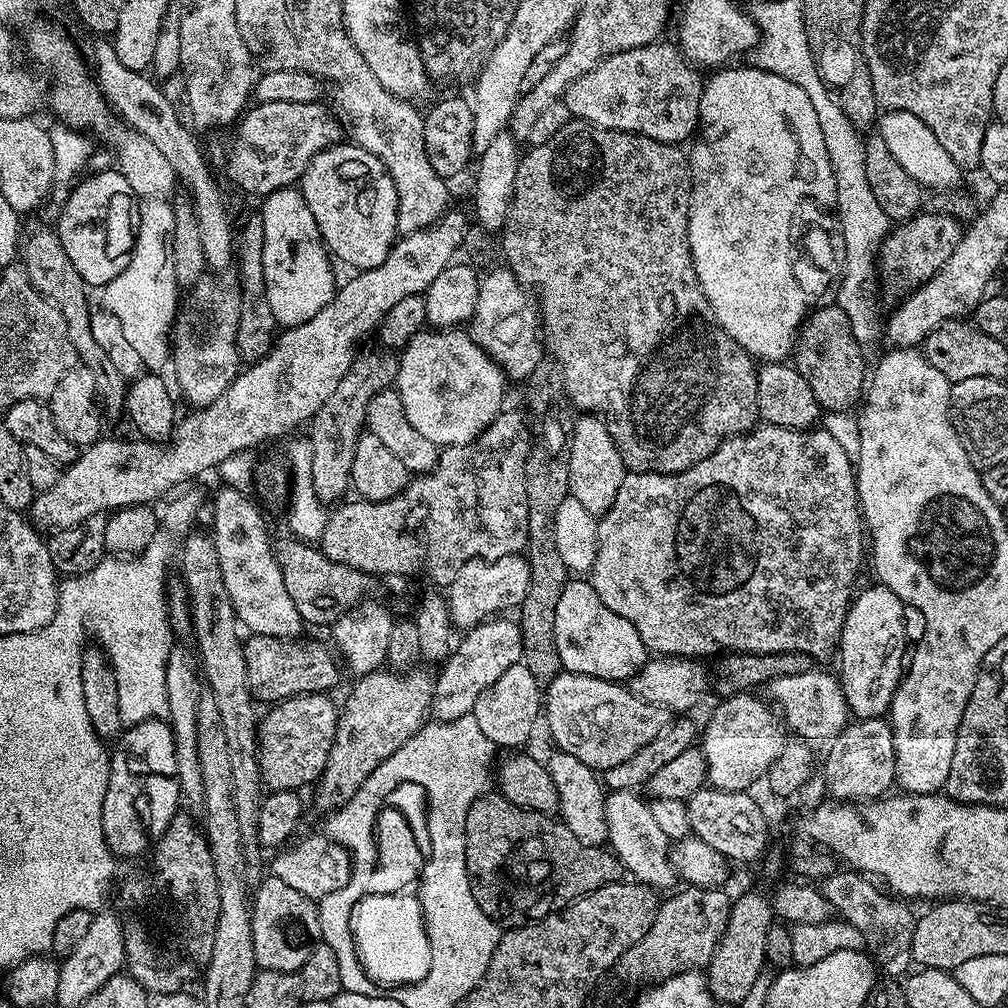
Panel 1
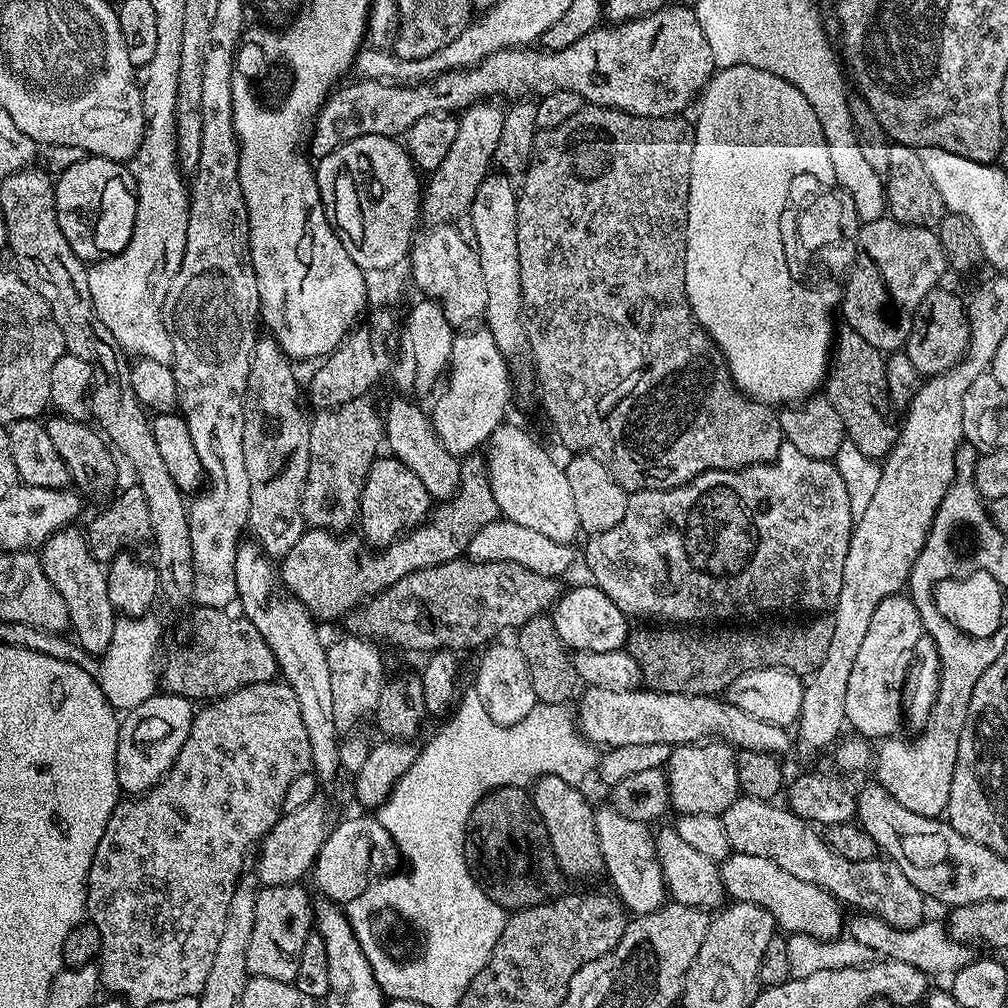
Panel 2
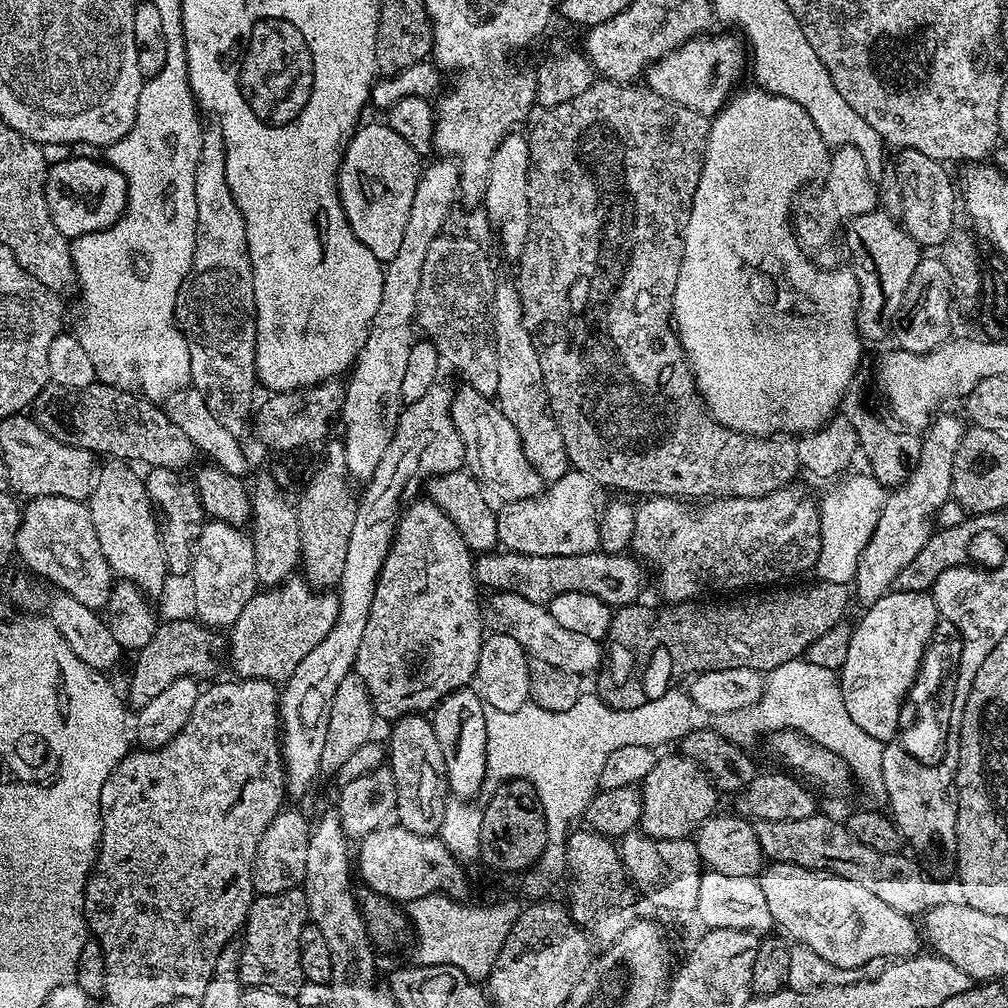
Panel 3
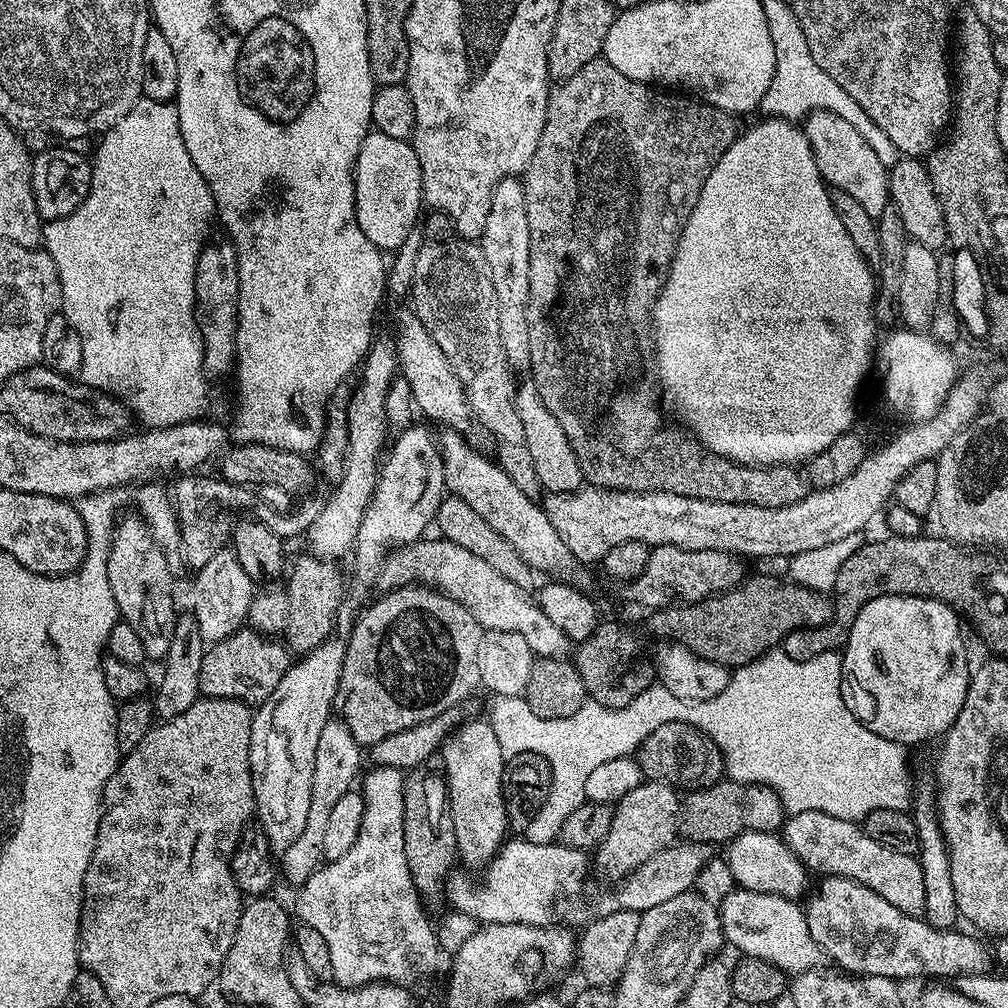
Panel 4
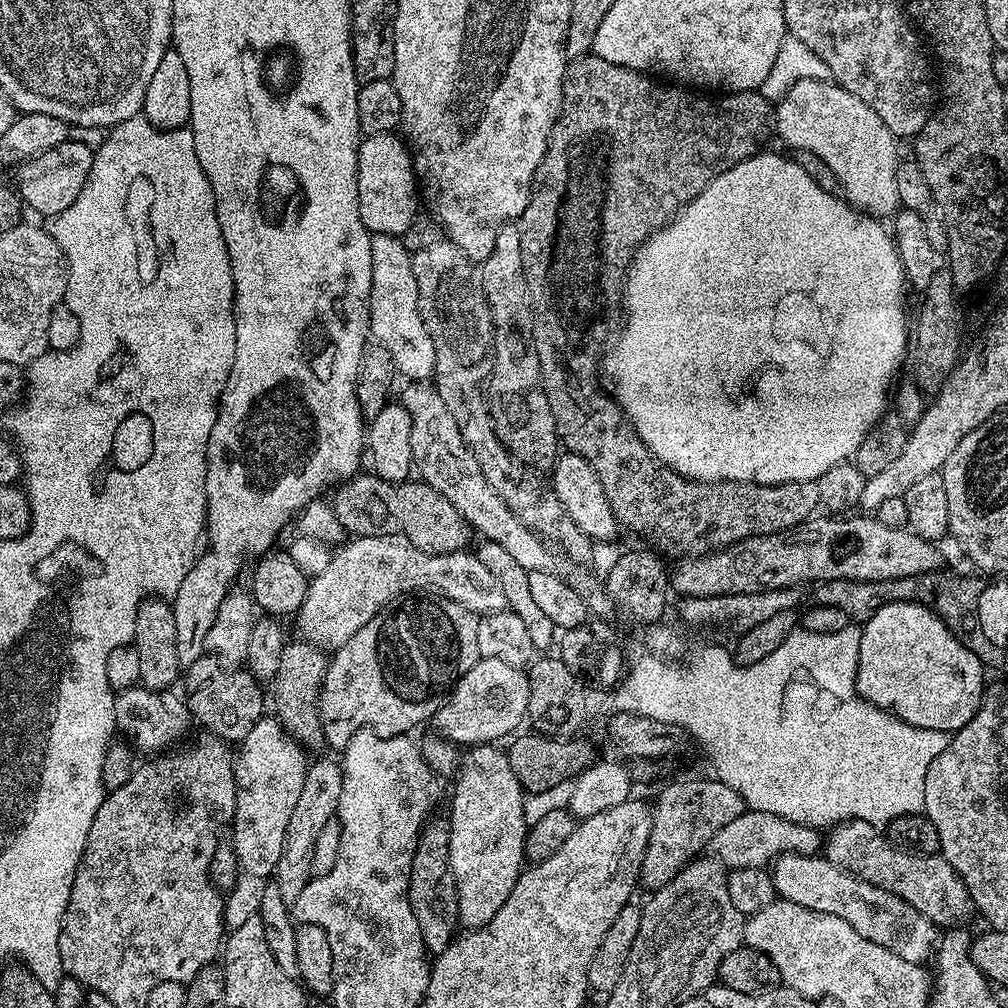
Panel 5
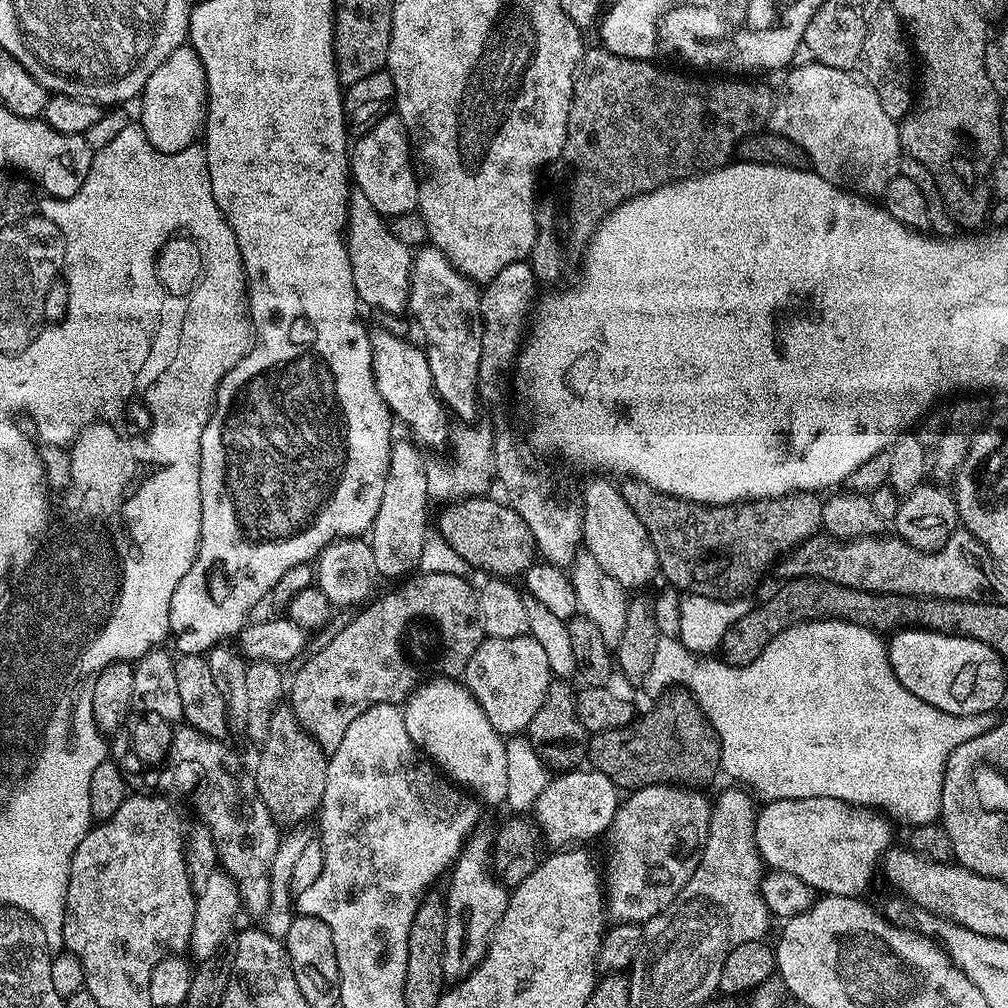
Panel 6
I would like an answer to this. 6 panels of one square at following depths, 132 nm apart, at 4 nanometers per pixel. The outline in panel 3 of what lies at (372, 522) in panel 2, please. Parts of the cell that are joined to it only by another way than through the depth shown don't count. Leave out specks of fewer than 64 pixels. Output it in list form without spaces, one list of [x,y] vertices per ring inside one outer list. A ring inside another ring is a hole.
[[[423,499],[409,503],[396,525],[354,665],[354,675],[366,686],[373,713],[387,722],[398,721],[406,715],[431,713],[450,693],[469,687],[476,679],[478,654],[486,635],[482,596],[480,600],[474,575],[474,553],[462,542],[458,526],[442,514],[432,499]]]

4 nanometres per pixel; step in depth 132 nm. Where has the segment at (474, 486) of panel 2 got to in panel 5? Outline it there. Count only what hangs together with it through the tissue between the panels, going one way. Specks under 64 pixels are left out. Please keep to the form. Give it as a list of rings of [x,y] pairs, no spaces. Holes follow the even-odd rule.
[[[205,654],[187,665],[182,676],[182,697],[191,712],[191,719],[201,729],[207,730],[219,740],[239,742],[254,730],[260,717],[265,715],[266,692],[261,681],[255,680],[247,670],[233,670],[217,656]]]

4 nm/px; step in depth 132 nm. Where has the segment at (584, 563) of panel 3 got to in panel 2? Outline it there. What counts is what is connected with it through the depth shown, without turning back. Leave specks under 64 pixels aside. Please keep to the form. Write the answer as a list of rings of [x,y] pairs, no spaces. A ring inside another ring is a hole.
[[[467,558],[451,560],[426,570],[414,570],[414,574],[406,574],[406,578],[398,578],[394,586],[382,590],[363,606],[352,609],[344,617],[342,627],[347,635],[385,640],[410,652],[431,654],[437,650],[460,648],[480,650],[493,643],[499,632],[507,628],[518,630],[530,618],[547,613],[562,595],[560,583],[557,577],[534,574],[534,570],[518,566],[518,562],[478,562]]]

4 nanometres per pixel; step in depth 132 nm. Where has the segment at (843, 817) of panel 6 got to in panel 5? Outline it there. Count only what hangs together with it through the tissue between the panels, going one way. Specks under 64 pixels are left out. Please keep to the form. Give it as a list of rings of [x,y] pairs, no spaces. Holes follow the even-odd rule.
[[[745,810],[734,822],[726,822],[708,843],[707,851],[724,865],[725,869],[756,867],[767,869],[773,861],[788,852],[798,855],[817,855],[822,848],[822,836],[808,824],[795,824],[781,816],[766,812]]]

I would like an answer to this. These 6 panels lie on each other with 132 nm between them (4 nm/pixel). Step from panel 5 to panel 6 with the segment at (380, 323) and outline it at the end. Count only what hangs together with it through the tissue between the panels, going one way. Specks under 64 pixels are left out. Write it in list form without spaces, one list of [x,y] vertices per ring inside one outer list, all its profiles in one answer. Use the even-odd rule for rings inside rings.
[[[356,190],[348,197],[348,226],[346,243],[350,266],[354,274],[356,299],[361,305],[377,308],[380,312],[400,312],[408,308],[408,292],[412,289],[413,249],[402,246],[394,238],[389,221]]]

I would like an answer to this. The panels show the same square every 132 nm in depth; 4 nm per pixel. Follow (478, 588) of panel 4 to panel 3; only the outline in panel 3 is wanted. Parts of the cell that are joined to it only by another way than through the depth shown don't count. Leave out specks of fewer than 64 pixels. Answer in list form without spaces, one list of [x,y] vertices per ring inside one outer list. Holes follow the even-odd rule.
[[[492,592],[489,597],[482,608],[485,625],[492,632],[514,638],[514,642],[518,642],[533,661],[566,670],[577,678],[591,677],[605,663],[606,652],[601,641],[566,630],[559,622],[554,622],[554,614],[550,614],[545,605],[530,602],[513,592]]]

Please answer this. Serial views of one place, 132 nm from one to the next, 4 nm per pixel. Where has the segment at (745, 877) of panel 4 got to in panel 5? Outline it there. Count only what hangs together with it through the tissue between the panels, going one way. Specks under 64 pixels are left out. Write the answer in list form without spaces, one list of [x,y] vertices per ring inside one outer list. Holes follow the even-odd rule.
[[[788,852],[773,861],[770,873],[781,899],[842,919],[854,927],[862,938],[885,946],[898,954],[898,958],[906,958],[906,962],[923,965],[924,959],[927,956],[929,959],[936,951],[938,928],[930,918],[890,891],[834,866],[822,854],[798,855],[797,852]]]

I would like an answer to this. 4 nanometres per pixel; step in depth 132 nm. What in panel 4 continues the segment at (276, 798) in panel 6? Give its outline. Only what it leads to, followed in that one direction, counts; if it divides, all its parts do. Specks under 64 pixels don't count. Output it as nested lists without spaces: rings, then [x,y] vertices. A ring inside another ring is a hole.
[[[311,554],[298,557],[293,564],[291,561],[290,571],[287,573],[288,584],[286,583],[286,591],[290,598],[290,622],[286,644],[293,653],[313,652],[323,640],[333,635],[336,628],[336,614],[345,603],[344,576],[340,573],[340,566],[339,563],[322,560]]]

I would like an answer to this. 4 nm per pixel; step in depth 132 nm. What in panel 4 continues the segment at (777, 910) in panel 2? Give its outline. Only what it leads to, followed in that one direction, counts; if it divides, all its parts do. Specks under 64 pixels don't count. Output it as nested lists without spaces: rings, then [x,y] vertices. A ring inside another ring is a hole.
[[[825,876],[819,881],[816,893],[807,897],[804,917],[810,926],[810,938],[820,947],[821,953],[833,960],[837,969],[857,976],[882,976],[885,980],[916,980],[919,976],[977,976],[983,972],[991,973],[994,968],[994,956],[980,940],[967,936],[957,930],[941,930],[929,924],[927,920],[902,914],[898,906],[890,906],[886,898],[878,898],[874,890],[862,886],[853,880],[841,876]]]

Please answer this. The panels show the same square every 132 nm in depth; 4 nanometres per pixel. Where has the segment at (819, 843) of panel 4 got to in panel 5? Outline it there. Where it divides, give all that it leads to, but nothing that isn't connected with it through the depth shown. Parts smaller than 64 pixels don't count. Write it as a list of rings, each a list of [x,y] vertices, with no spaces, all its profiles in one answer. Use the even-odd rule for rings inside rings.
[[[861,820],[843,821],[828,834],[822,844],[822,855],[834,866],[897,895],[914,906],[914,910],[930,918],[933,924],[956,926],[964,922],[960,920],[973,915],[971,894],[954,866],[950,866],[950,862],[946,862],[943,856],[916,856],[913,852],[896,848],[888,843],[885,833],[877,825]]]

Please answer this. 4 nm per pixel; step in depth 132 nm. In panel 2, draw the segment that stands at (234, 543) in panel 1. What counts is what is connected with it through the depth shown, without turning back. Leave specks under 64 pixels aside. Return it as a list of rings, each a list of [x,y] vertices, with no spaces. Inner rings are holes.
[[[241,543],[235,554],[235,586],[238,604],[242,606],[241,613],[266,639],[275,654],[283,681],[294,690],[302,722],[306,724],[306,734],[309,735],[311,769],[317,774],[317,781],[323,789],[332,788],[342,776],[340,733],[334,722],[328,651],[318,634],[317,623],[300,600],[284,592],[275,594],[278,589],[275,567],[255,543]]]

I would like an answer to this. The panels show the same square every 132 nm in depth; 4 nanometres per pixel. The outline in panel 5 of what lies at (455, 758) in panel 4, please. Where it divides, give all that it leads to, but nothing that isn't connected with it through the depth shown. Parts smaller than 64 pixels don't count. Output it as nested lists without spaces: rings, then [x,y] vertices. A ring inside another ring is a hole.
[[[495,743],[469,747],[463,753],[456,778],[449,823],[450,870],[456,883],[460,923],[471,930],[486,926],[510,898],[510,890],[514,890],[526,867],[524,840],[530,820],[524,817],[526,790],[510,770],[503,747]]]

